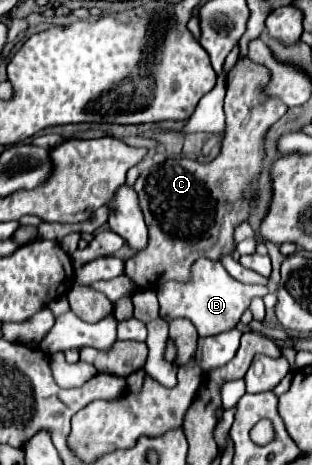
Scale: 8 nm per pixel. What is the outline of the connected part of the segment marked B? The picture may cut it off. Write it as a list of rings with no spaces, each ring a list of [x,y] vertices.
[[[199,258],[193,264],[191,280],[187,284],[167,282],[157,296],[163,320],[171,322],[175,318],[189,318],[195,324],[199,336],[213,336],[231,330],[239,322],[239,316],[249,308],[249,302],[255,296],[255,286],[237,282],[233,276],[229,276],[221,262]]]

